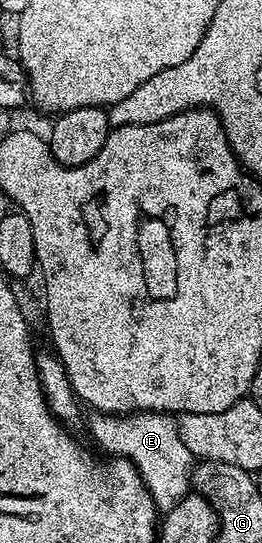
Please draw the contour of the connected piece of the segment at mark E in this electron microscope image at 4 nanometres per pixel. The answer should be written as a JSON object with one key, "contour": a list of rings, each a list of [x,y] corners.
{"contour":[[[90,412],[85,415],[84,422],[90,425],[91,436],[107,450],[107,455],[126,458],[137,468],[155,508],[160,512],[176,508],[176,504],[191,493],[190,476],[196,459],[184,445],[177,421],[171,415],[139,412],[129,416],[111,416]]]}

